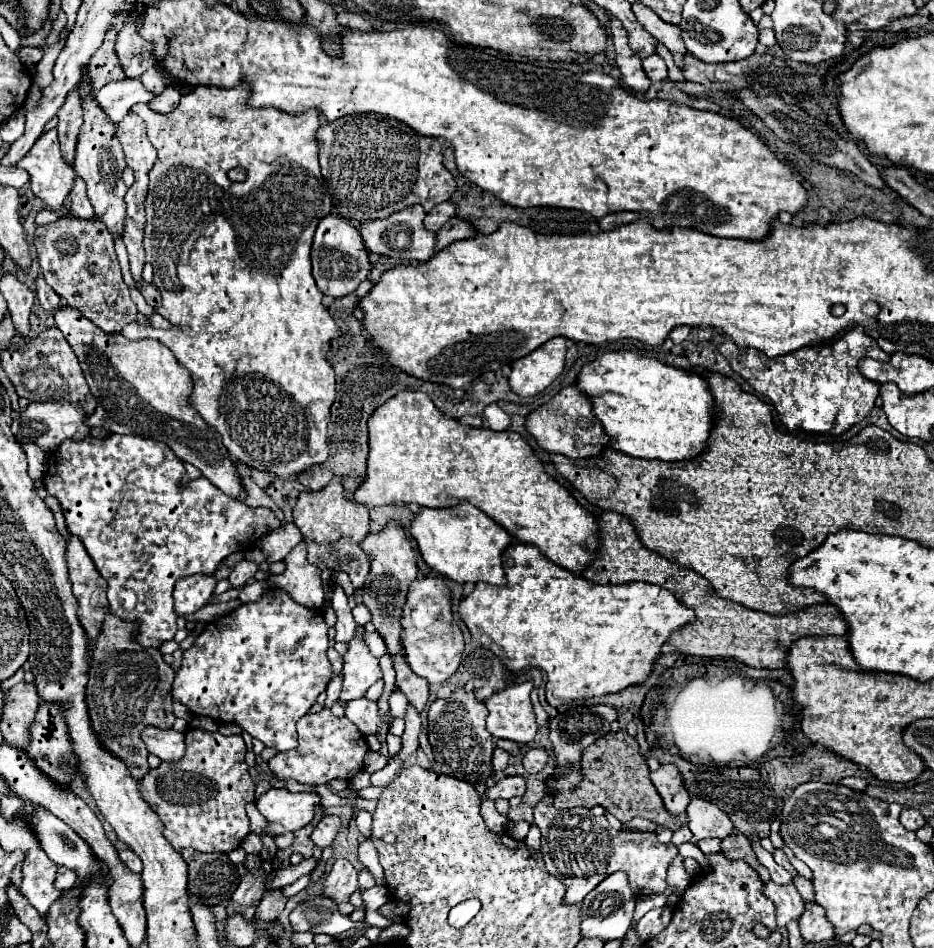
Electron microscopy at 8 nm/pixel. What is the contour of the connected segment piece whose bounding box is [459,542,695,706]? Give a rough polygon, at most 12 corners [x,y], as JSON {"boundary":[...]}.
{"boundary":[[515,542],[459,604],[561,706],[641,684],[695,616]]}

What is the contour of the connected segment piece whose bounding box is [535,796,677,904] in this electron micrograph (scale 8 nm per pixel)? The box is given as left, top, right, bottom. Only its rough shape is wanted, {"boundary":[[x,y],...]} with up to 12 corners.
{"boundary":[[535,808],[545,868],[581,902],[617,870],[667,888],[677,846],[587,808]]}

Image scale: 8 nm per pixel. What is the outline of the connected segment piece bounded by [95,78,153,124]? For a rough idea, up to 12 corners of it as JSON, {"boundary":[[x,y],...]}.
{"boundary":[[141,80],[109,82],[95,96],[113,124],[153,94]]}

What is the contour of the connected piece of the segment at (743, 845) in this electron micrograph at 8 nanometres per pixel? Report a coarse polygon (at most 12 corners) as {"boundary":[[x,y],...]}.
{"boundary":[[739,830],[723,838],[727,858],[757,862],[749,838]]}

